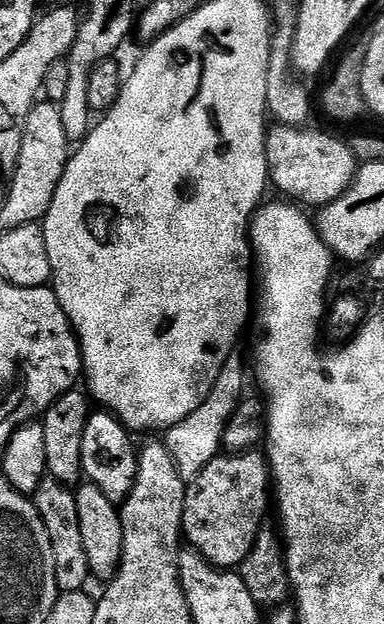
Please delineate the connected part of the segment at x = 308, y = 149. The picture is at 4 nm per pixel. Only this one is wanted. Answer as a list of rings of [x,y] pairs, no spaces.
[[[276,124],[267,129],[268,175],[271,187],[285,192],[289,201],[319,210],[334,202],[351,186],[358,171],[358,161],[345,141],[343,144],[328,132],[311,132],[310,129],[308,126],[291,128],[285,124]]]

